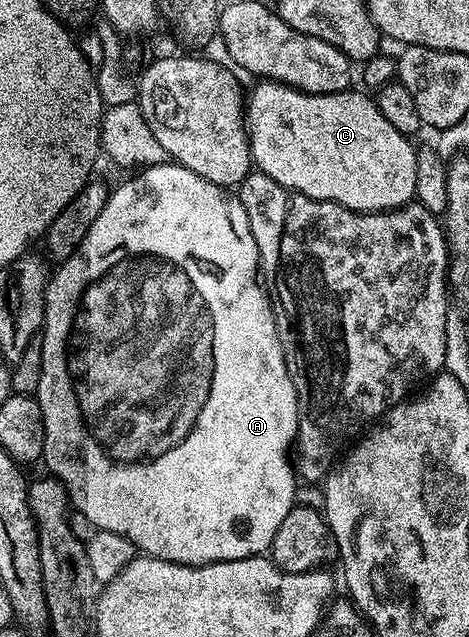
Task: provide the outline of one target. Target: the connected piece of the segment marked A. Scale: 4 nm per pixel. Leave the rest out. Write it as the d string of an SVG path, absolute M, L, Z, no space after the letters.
M173 161L156 164L154 167L143 167L137 173L131 174L131 179L126 179L118 188L109 192L104 209L96 221L88 229L84 241L61 264L58 272L49 276L46 285L46 317L44 326L40 332L42 341L42 372L40 373L40 385L36 392L36 398L42 410L44 421L44 463L50 466L49 474L60 480L66 487L66 494L73 510L84 513L88 521L99 531L111 531L120 533L120 537L128 537L135 548L143 556L151 559L163 559L169 563L182 563L185 567L203 567L206 563L223 563L224 561L236 561L247 559L253 555L262 555L269 552L270 542L276 537L276 529L280 529L280 521L288 517L288 513L296 506L296 490L294 491L294 479L296 471L292 466L292 448L296 443L298 434L298 398L296 389L292 385L292 377L288 373L288 365L284 361L284 349L276 329L274 309L270 296L260 282L260 260L256 237L252 237L252 225L248 225L248 213L244 213L244 205L237 197L230 199L223 188L216 186L212 181L204 181L192 169L184 169Z

